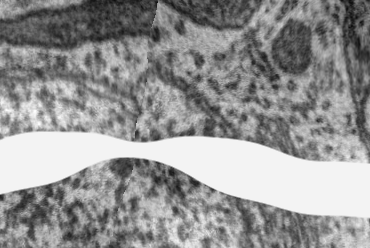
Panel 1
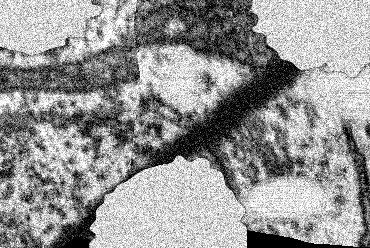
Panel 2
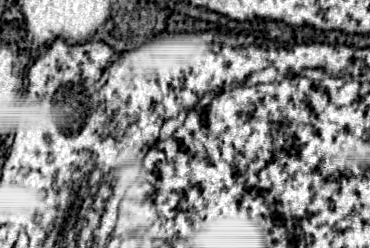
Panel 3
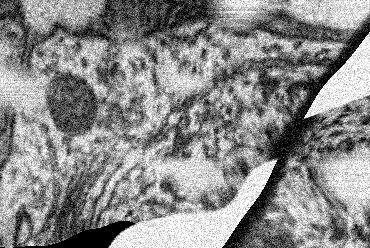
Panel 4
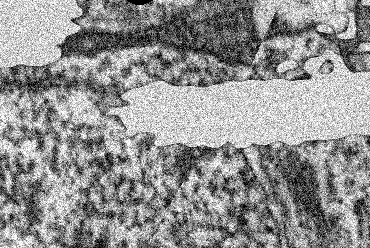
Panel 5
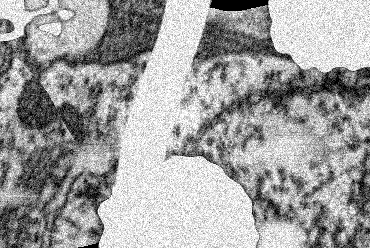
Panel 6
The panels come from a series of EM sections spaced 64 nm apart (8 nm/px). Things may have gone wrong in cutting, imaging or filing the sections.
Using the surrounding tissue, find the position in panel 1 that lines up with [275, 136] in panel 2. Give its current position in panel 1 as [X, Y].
[294, 127]

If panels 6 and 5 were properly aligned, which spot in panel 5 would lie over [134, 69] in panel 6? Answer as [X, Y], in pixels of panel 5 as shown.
[222, 70]

